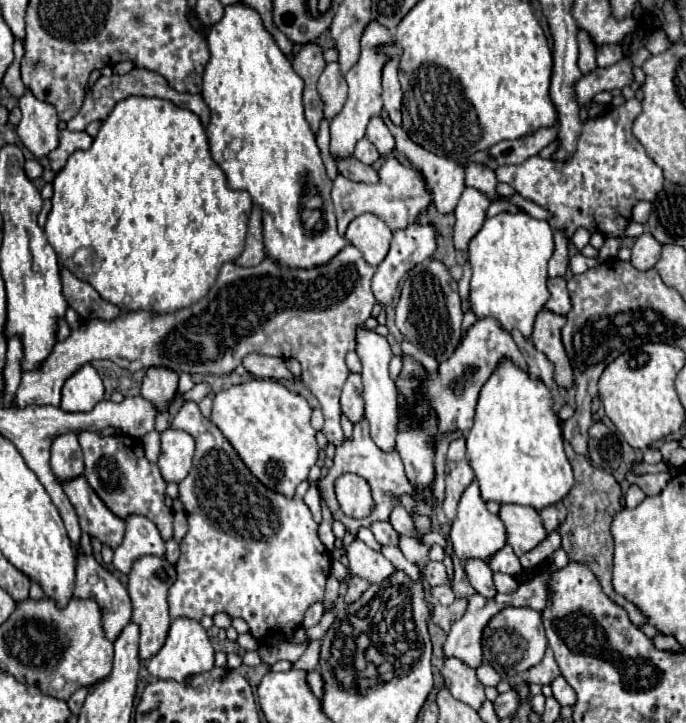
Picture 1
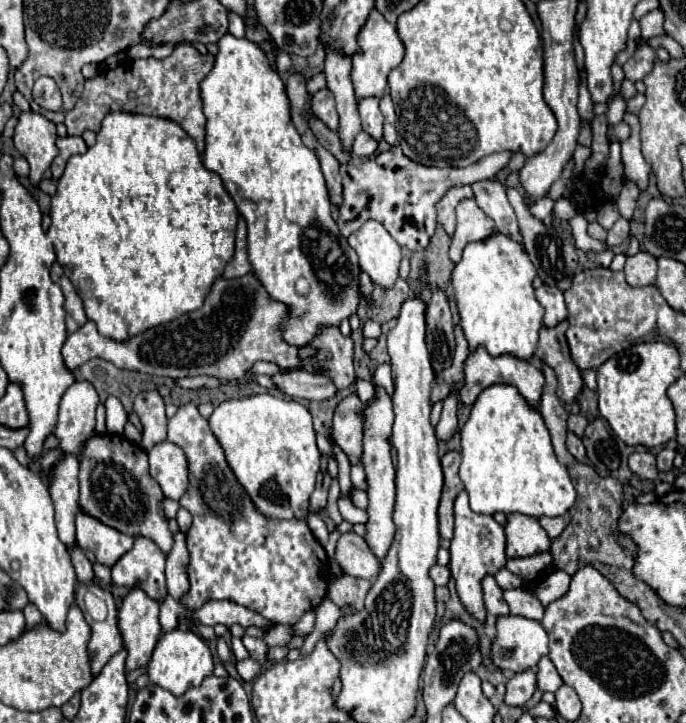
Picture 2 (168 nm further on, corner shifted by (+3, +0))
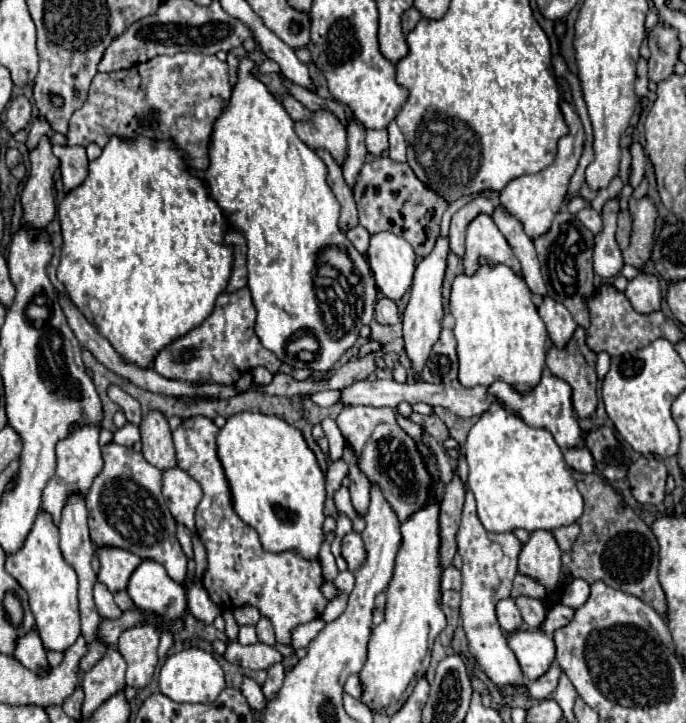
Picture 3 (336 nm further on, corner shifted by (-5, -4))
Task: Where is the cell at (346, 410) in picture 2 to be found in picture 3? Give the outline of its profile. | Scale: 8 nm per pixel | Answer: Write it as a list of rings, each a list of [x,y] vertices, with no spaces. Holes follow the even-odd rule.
[[[345,448],[343,452],[343,460],[349,464],[349,478],[351,478],[349,492],[351,492],[353,508],[359,516],[365,516],[369,508],[369,484],[365,476],[361,476],[361,470],[357,468],[357,458],[353,456],[353,452],[349,452],[349,448]]]

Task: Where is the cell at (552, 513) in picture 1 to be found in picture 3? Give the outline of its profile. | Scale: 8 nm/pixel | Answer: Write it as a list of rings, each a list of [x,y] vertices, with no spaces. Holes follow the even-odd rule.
[[[579,524],[563,526],[563,528],[557,528],[557,532],[553,532],[553,536],[555,536],[555,540],[557,540],[557,544],[559,544],[559,548],[563,552],[569,552],[571,550],[577,534],[579,534]]]

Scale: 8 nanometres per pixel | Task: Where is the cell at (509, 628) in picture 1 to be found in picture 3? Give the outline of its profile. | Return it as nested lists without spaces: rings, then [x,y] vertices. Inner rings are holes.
[[[517,630],[509,636],[509,646],[515,652],[527,680],[541,678],[555,660],[555,644],[545,632]]]

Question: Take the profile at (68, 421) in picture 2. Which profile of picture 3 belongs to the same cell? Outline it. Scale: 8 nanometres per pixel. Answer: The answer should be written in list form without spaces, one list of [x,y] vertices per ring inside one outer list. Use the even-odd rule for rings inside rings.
[[[75,426],[71,430],[71,436],[57,444],[57,470],[55,470],[55,476],[47,482],[47,486],[43,490],[41,510],[49,512],[53,522],[57,524],[61,518],[61,510],[67,504],[67,498],[75,492],[85,496],[89,492],[95,476],[101,472],[101,468],[103,468],[103,460],[101,460],[101,450],[99,450],[99,428],[93,428],[93,426],[77,428]]]

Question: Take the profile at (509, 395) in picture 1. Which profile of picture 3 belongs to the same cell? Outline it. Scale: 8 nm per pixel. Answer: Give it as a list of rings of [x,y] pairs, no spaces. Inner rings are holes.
[[[493,404],[471,428],[465,456],[469,462],[467,486],[475,494],[477,512],[487,532],[501,534],[517,528],[551,532],[581,518],[583,498],[549,430],[531,428],[519,416]]]

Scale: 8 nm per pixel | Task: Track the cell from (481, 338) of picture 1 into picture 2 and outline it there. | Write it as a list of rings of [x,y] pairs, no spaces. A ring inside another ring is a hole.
[[[477,346],[463,362],[463,372],[465,372],[465,378],[463,378],[463,386],[459,390],[459,402],[463,406],[471,406],[475,402],[475,398],[481,394],[481,390],[485,390],[491,384],[513,384],[519,388],[519,392],[525,396],[525,400],[529,400],[529,404],[539,406],[539,396],[541,396],[545,378],[543,378],[543,372],[533,362],[515,358],[511,354],[491,356],[483,346]]]

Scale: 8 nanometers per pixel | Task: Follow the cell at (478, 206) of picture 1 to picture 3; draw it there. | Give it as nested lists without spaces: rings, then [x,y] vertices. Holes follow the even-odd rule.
[[[487,214],[477,216],[467,228],[467,252],[463,258],[467,276],[473,276],[479,270],[479,260],[485,260],[489,266],[505,264],[517,276],[523,276],[519,260],[513,256],[513,250],[509,248],[505,236]]]

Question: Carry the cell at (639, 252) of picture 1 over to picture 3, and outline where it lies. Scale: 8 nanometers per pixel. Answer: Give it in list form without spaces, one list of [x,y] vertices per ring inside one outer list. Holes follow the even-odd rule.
[[[637,274],[637,278],[633,278],[627,284],[625,290],[627,300],[631,302],[631,306],[639,312],[639,314],[651,314],[661,306],[661,288],[659,288],[659,280],[657,276],[651,274]]]

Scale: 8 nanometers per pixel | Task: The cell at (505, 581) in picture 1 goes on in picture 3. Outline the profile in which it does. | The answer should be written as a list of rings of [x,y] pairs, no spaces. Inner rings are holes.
[[[557,604],[553,606],[549,612],[547,612],[547,618],[545,618],[545,624],[541,626],[541,630],[551,636],[555,630],[567,626],[575,616],[575,610],[569,608],[569,606],[563,606],[563,604]]]

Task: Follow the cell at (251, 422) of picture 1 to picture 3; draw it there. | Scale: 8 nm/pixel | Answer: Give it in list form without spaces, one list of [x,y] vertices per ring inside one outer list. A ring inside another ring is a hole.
[[[241,412],[227,420],[217,436],[217,456],[229,482],[233,510],[253,526],[265,552],[293,550],[315,562],[323,544],[325,478],[303,434],[277,416]]]

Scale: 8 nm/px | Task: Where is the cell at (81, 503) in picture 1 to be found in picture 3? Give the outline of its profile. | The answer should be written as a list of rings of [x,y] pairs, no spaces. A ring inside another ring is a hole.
[[[101,548],[97,550],[101,570],[97,574],[97,580],[107,586],[109,592],[119,592],[127,588],[127,582],[135,568],[141,564],[139,556],[133,556],[131,552],[121,552],[121,548]]]

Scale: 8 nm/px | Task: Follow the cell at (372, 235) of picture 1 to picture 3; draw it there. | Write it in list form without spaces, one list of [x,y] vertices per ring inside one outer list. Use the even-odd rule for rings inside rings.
[[[379,232],[371,236],[369,266],[375,272],[375,282],[383,296],[391,300],[403,298],[411,288],[415,258],[411,244],[395,234]]]

